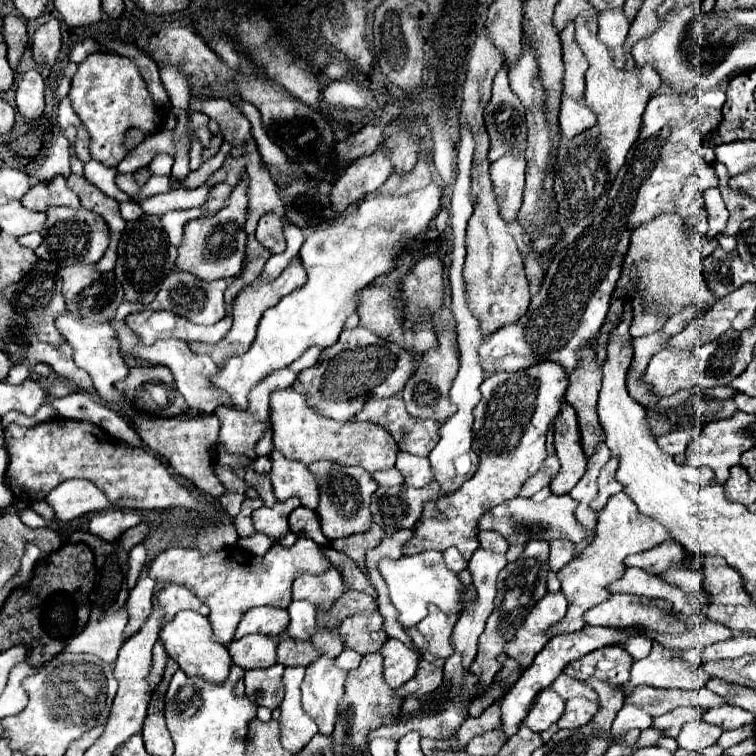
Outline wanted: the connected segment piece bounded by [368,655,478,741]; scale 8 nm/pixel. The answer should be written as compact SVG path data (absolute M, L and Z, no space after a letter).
M452 655L446 661L446 665L444 665L444 677L450 679L450 689L444 687L444 685L440 685L434 693L428 693L422 699L408 697L402 703L402 711L398 715L398 721L394 725L388 725L388 727L380 727L380 729L370 731L368 739L386 737L386 739L398 741L404 733L410 733L410 731L418 731L422 737L428 737L428 739L444 739L444 737L454 735L458 731L458 727L462 725L462 721L468 717L468 705L464 705L462 699L466 695L474 695L476 693L478 679L474 675L470 675L468 671L464 671L462 657L460 655Z

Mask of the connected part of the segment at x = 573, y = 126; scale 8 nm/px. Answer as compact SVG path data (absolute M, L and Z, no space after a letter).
M562 95L562 105L560 105L560 131L566 139L576 137L578 133L584 133L596 123L596 115L582 103L568 99Z

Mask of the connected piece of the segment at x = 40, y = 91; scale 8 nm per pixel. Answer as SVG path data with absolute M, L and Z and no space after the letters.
M30 69L18 81L16 89L16 107L24 119L38 119L44 111L44 79L38 71Z

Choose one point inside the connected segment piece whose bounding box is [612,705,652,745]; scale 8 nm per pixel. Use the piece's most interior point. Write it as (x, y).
(629, 717)

